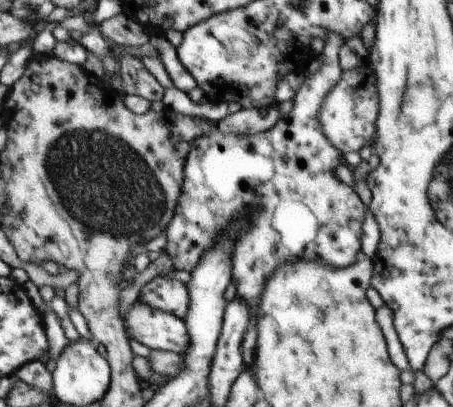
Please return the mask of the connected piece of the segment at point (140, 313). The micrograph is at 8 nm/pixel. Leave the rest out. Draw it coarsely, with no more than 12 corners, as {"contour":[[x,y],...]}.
{"contour":[[136,300],[122,320],[130,336],[184,356],[190,337],[172,313]]}

